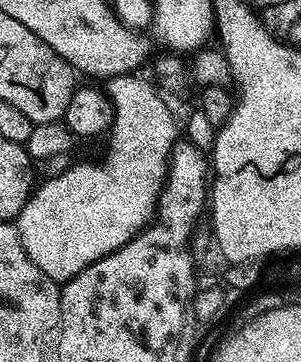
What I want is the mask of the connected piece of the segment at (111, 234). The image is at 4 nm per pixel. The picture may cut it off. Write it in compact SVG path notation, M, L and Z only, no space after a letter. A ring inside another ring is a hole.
M126 80L122 85L122 94L118 94L115 102L117 120L109 131L111 154L104 156L100 166L67 170L63 178L51 178L47 186L40 185L25 204L21 215L23 246L29 251L33 264L37 264L41 272L52 275L60 284L70 280L73 274L82 272L96 258L109 256L112 250L121 248L140 234L152 221L153 211L159 205L159 194L167 180L169 155L177 141L177 120L169 108L165 108L165 103L159 99L159 93L153 89L150 81Z

